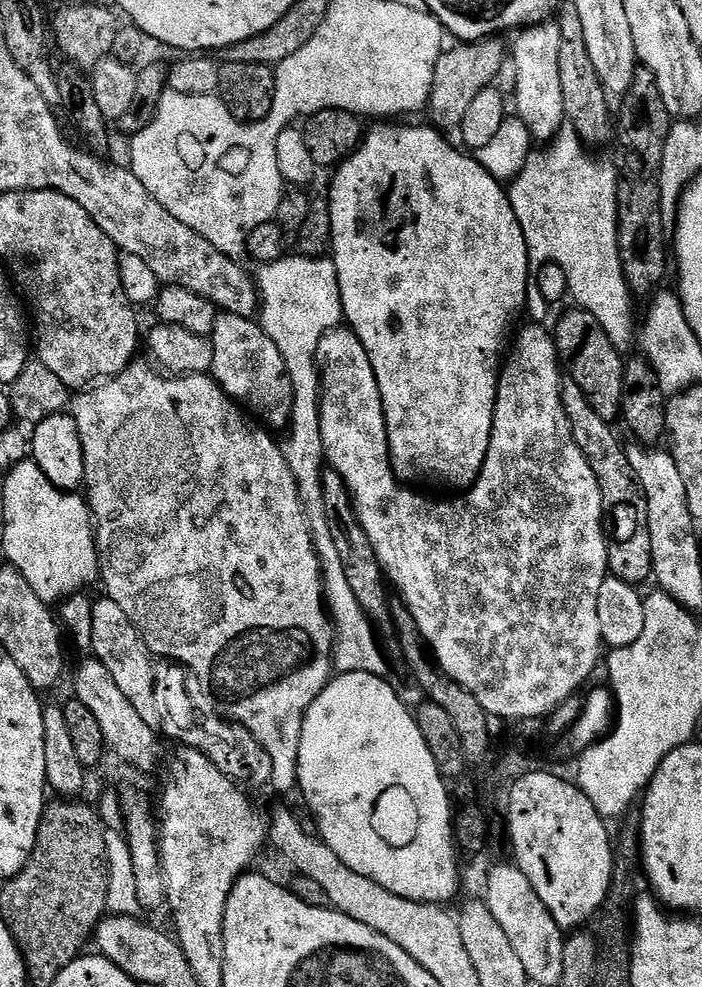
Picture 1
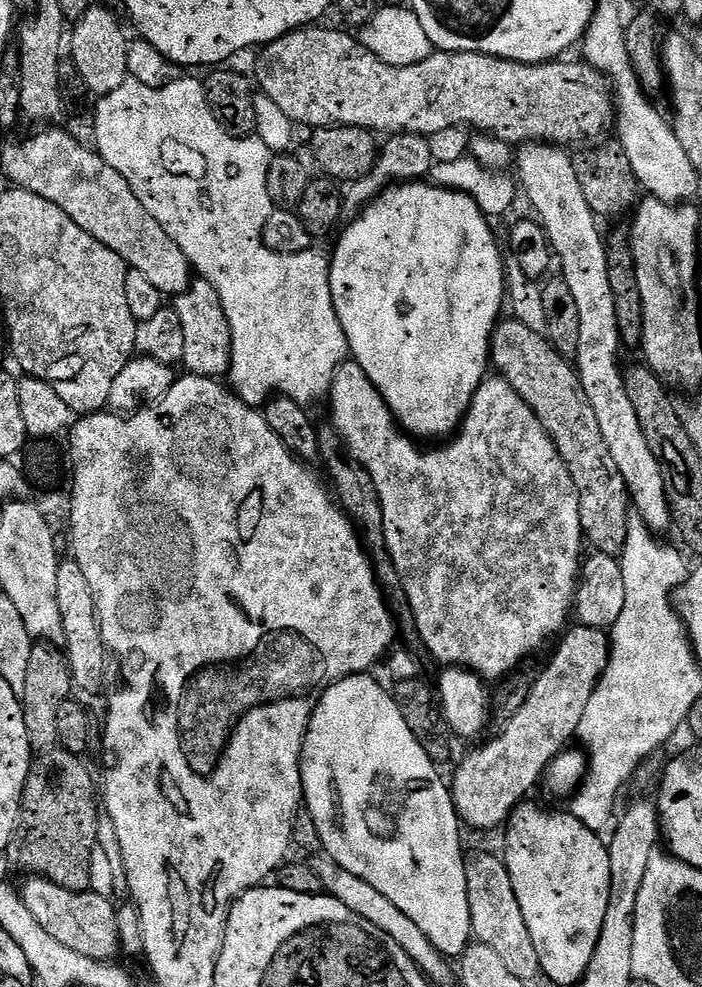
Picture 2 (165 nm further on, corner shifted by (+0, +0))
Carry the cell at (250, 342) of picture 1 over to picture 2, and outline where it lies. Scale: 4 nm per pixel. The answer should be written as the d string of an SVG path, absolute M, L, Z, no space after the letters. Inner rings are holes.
M199 278L193 279L191 286L175 297L174 307L184 335L183 367L188 367L185 369L193 376L223 377L223 372L225 375L232 366L232 331L214 286Z

